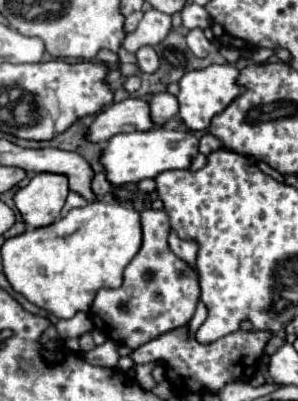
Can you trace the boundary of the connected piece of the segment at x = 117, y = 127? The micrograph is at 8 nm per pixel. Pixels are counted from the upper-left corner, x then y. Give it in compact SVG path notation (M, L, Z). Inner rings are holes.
M126 98L102 110L90 126L88 140L108 142L114 134L124 132L146 132L156 128L150 118L150 104L142 98Z

